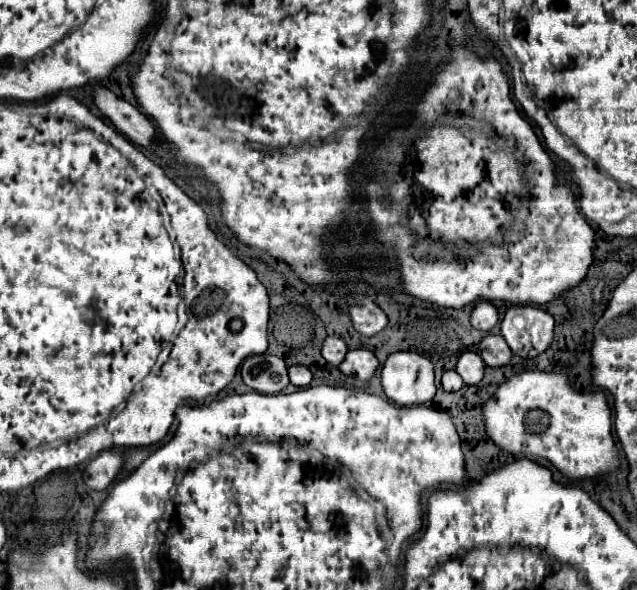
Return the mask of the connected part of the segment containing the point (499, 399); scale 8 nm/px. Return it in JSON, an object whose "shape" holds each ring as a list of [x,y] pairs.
{"shape":[[[526,371],[504,385],[498,387],[494,397],[484,405],[484,423],[488,437],[510,453],[522,453],[532,459],[548,459],[556,469],[566,473],[570,479],[594,477],[600,473],[614,471],[618,461],[618,451],[614,447],[614,439],[610,433],[610,407],[602,391],[580,393],[572,389],[564,375],[558,373],[542,373],[542,371]]]}

